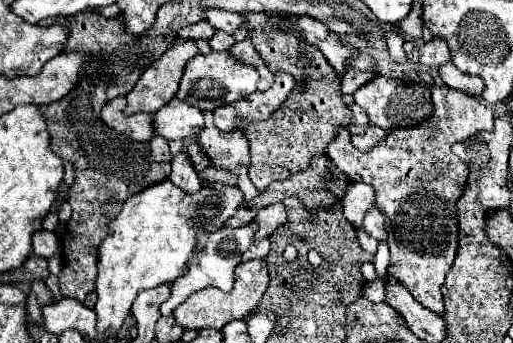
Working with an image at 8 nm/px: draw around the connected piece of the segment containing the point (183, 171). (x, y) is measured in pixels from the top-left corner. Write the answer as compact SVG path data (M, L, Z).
M180 151L174 159L172 159L172 173L170 173L170 181L180 187L182 191L186 191L186 195L192 195L194 191L202 189L202 181L198 177L198 173L194 171L190 159L186 157L184 151Z

